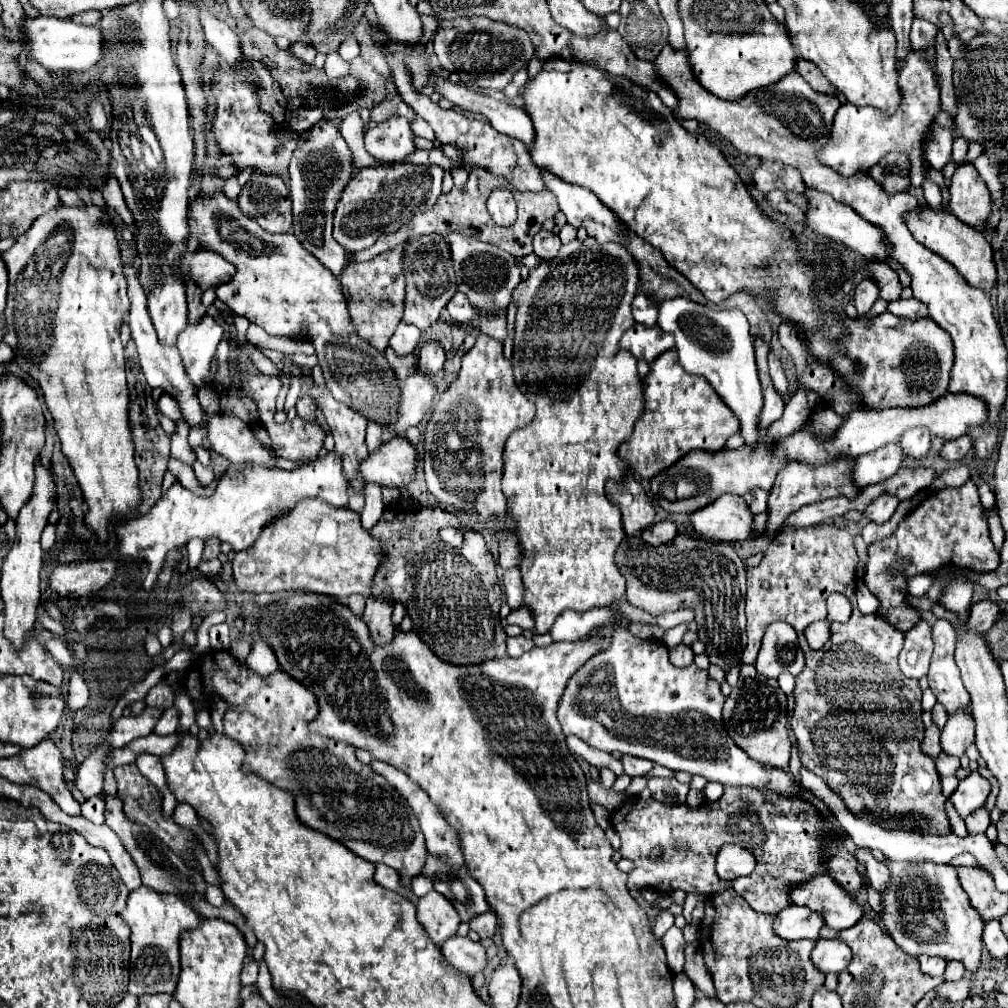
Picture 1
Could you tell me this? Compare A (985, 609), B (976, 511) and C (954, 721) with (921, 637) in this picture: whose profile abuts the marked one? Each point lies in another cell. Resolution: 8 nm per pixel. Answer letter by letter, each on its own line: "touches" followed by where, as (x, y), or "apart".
A: apart
B: touches (912, 626)
C: apart

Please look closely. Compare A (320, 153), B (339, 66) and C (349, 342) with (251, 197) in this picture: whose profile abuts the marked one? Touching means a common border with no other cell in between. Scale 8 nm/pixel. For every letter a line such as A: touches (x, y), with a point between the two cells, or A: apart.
A: touches (290, 204)
B: apart
C: touches (257, 223)

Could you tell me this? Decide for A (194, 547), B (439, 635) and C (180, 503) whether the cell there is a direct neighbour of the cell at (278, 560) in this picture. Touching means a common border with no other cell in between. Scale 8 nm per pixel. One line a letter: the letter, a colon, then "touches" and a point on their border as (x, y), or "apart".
A: apart
B: touches (381, 561)
C: touches (289, 513)

